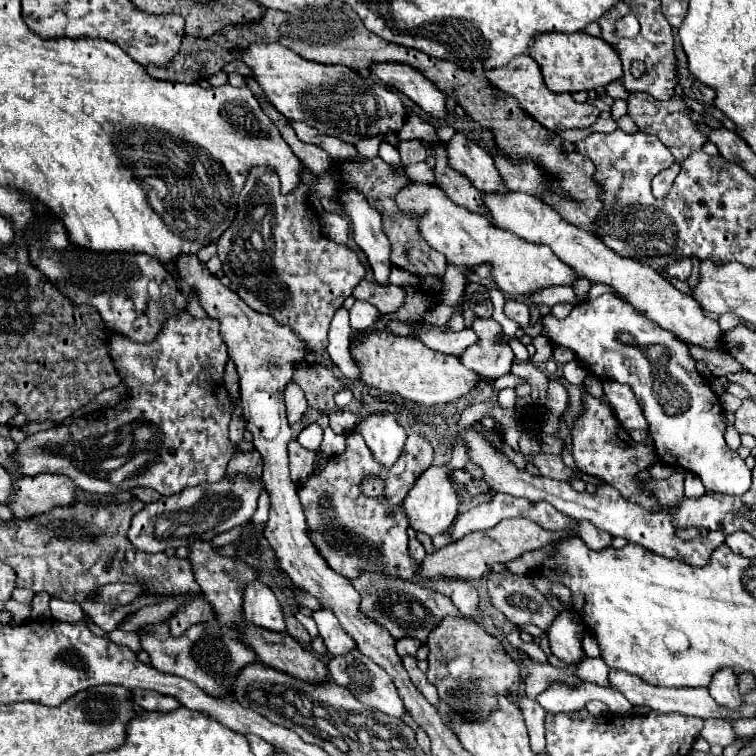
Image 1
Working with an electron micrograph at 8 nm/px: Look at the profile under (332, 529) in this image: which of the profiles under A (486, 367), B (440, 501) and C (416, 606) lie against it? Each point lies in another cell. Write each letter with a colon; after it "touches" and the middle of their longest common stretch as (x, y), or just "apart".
A: apart
B: touches (409, 492)
C: touches (386, 574)

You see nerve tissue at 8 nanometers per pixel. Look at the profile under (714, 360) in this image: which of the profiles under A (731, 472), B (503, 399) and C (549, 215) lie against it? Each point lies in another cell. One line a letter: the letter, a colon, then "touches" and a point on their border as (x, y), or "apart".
A: touches (688, 353)
B: apart
C: touches (701, 346)

